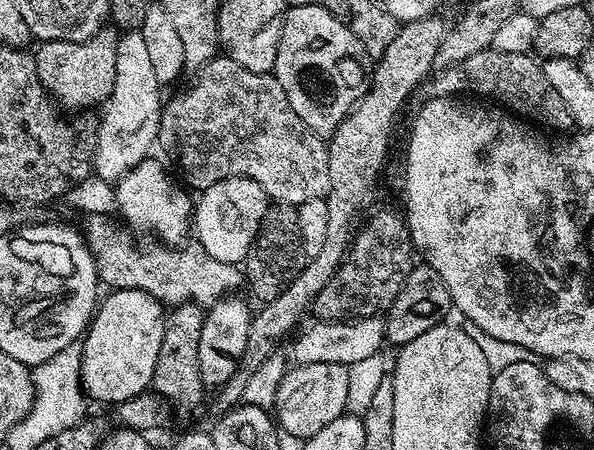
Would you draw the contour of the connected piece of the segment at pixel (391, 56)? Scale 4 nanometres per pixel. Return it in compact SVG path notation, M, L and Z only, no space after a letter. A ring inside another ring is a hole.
M441 16L404 23L398 29L395 40L391 40L391 44L383 52L383 56L376 59L374 66L377 67L371 70L367 89L358 99L352 113L341 122L334 134L328 135L327 169L331 171L331 188L324 198L327 204L327 236L323 240L323 248L302 265L295 280L286 284L283 292L275 296L275 300L264 303L260 307L261 311L258 314L256 311L250 317L247 348L243 348L243 356L239 360L235 376L231 376L225 386L216 387L214 393L217 395L213 398L213 406L218 415L226 414L233 407L242 405L243 387L246 386L248 378L263 365L267 356L278 353L280 346L277 345L284 340L285 333L300 320L304 312L306 314L313 298L323 292L331 276L335 276L335 272L340 268L341 261L347 257L355 237L354 231L349 231L349 226L356 222L357 217L359 220L366 213L365 204L373 196L373 189L377 186L385 156L389 152L393 121L400 116L401 109L408 104L409 97L417 90L417 85L430 77L429 70L434 69L435 52L439 50L446 29L447 22L444 22Z

